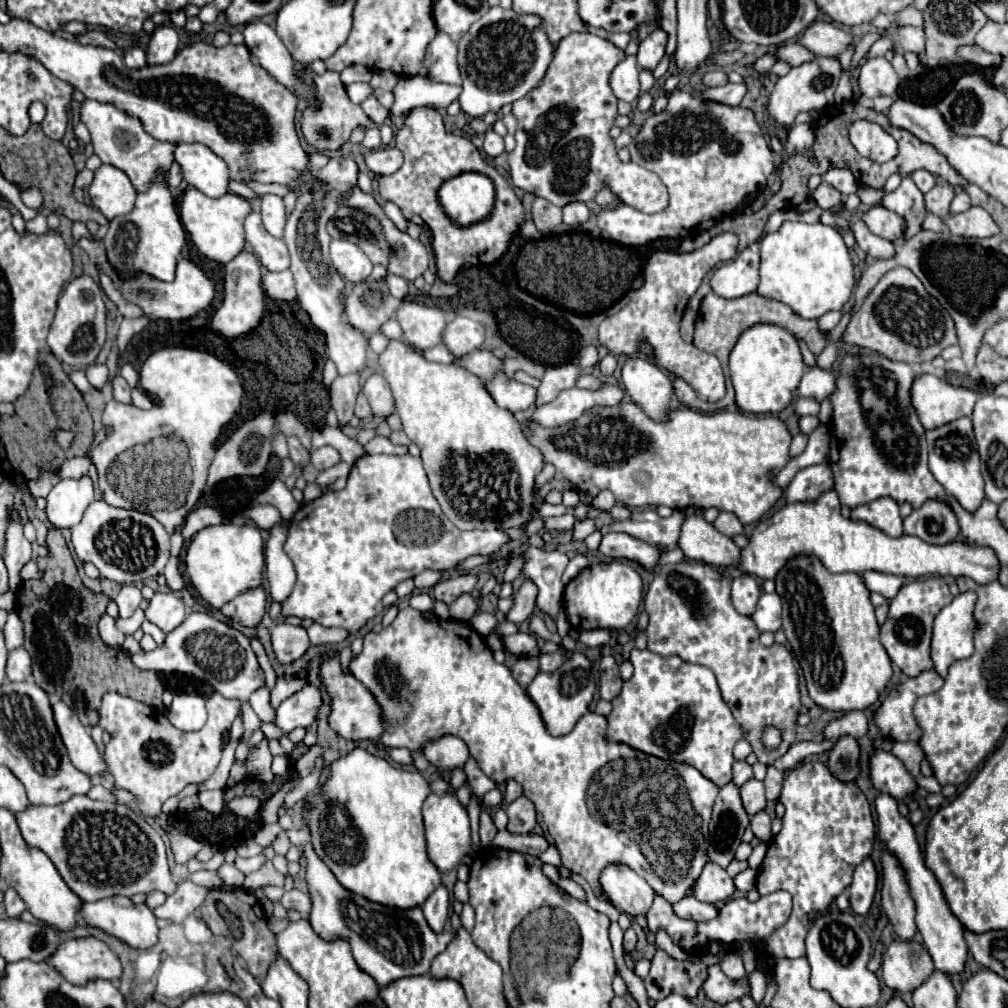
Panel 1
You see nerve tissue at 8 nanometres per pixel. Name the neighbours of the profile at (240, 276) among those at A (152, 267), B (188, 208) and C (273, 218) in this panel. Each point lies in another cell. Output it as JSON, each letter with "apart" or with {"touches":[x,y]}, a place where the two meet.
{"A":"apart","B":{"touches":[234,257]},"C":"apart"}

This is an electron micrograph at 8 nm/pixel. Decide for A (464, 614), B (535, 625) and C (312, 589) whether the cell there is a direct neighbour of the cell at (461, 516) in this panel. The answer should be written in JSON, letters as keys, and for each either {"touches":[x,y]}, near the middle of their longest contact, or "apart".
{"A":"apart","B":"apart","C":{"touches":[443,511]}}

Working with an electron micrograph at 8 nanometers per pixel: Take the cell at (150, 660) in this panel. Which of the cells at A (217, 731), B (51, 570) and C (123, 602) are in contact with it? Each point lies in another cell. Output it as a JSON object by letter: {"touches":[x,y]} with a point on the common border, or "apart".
{"A":{"touches":[227,697]},"B":{"touches":[140,667]},"C":"apart"}

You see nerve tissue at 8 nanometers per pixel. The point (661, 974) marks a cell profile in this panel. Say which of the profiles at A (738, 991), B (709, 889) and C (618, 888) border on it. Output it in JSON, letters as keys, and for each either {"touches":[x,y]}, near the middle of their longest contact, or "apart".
{"A":{"touches":[706,979]},"B":"apart","C":"apart"}

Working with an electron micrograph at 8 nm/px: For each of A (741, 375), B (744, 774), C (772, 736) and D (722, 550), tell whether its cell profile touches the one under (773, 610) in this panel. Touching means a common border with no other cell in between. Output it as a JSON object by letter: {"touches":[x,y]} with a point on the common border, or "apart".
{"A":"apart","B":"apart","C":"apart","D":"apart"}

